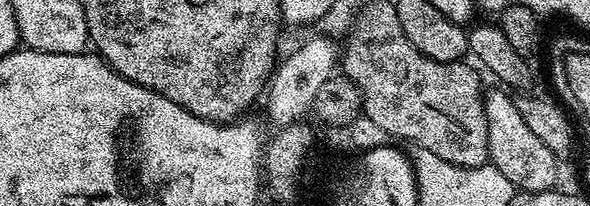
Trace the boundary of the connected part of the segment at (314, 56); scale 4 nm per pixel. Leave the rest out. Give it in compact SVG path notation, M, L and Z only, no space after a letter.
M312 37L309 41L304 41L288 58L276 67L270 78L270 84L266 89L266 101L268 97L268 117L276 124L276 127L287 127L297 124L304 116L309 116L312 104L314 103L314 95L318 95L318 90L322 88L322 83L326 83L326 79L334 76L338 69L338 45L331 41L328 37Z

